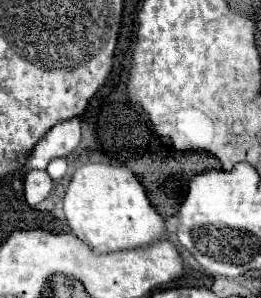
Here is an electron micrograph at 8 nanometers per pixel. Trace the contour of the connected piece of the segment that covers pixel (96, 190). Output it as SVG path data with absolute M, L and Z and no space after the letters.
M104 163L78 167L64 197L64 213L72 233L94 253L138 249L168 239L166 219L152 207L146 189L128 167Z

